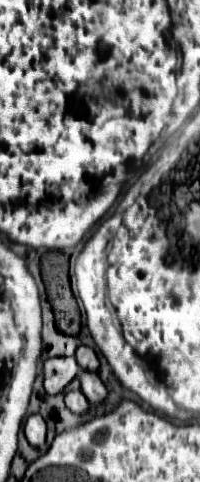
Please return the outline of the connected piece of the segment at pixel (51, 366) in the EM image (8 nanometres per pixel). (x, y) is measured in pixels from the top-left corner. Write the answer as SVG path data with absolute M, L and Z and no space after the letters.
M51 358L45 362L43 368L43 384L45 384L45 392L51 396L57 396L65 390L65 386L77 376L79 372L79 364L75 358Z

